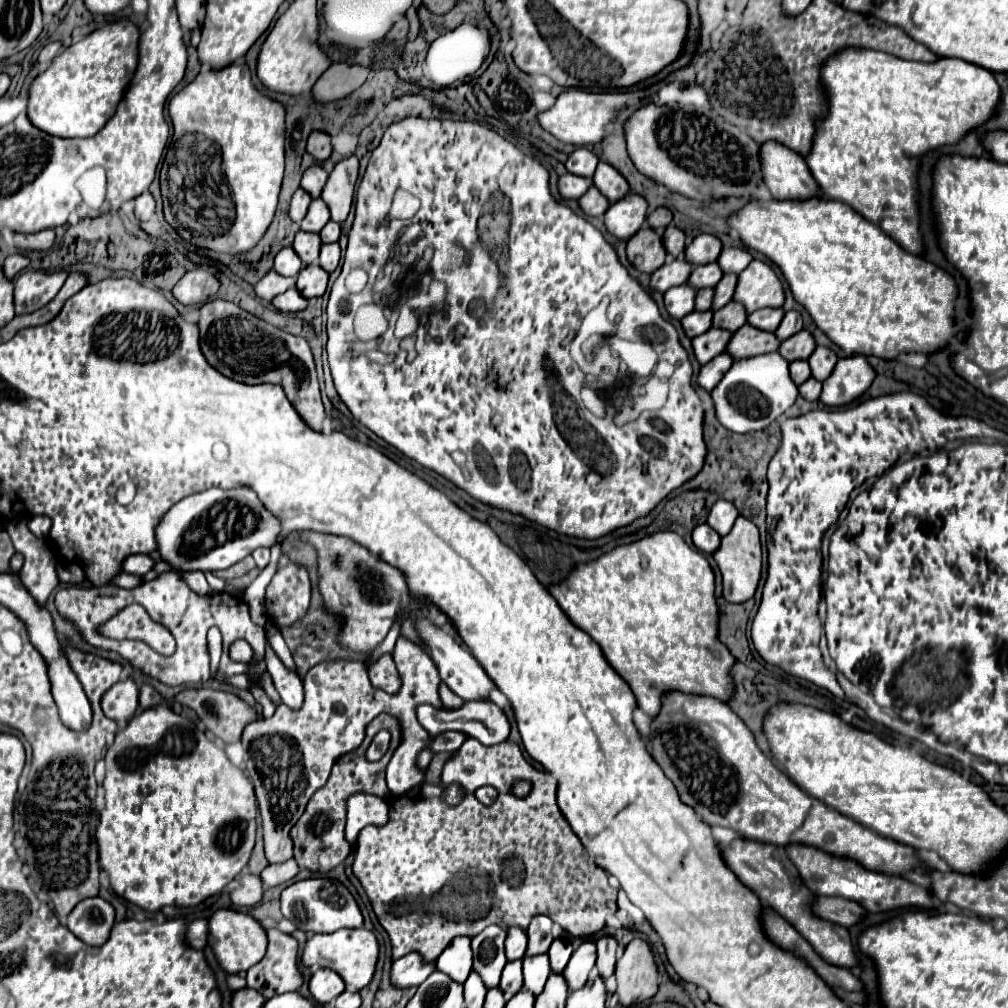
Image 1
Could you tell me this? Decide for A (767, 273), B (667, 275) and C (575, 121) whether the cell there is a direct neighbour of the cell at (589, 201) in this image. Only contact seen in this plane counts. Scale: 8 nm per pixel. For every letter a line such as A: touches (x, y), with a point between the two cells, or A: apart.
A: apart
B: apart
C: apart

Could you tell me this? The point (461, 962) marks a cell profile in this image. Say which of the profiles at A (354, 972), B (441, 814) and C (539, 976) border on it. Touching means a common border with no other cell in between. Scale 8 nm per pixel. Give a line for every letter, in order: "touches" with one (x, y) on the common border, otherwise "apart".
A: apart
B: touches (451, 942)
C: apart

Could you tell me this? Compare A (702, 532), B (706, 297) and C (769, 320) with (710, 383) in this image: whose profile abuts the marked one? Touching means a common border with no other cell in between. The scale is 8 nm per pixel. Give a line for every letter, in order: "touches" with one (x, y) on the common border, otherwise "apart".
A: apart
B: apart
C: apart

